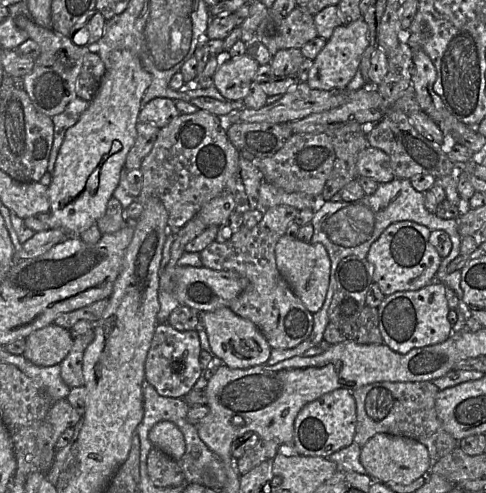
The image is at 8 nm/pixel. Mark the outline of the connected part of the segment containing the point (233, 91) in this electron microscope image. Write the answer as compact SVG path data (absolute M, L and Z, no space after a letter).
M222 53L222 63L214 74L214 86L228 101L244 100L260 65L248 55L230 57Z

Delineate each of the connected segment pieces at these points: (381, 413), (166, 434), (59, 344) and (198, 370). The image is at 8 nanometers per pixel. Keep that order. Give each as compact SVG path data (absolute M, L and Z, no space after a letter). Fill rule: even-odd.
M432 381L377 382L354 390L357 418L354 442L363 447L379 433L411 438L427 447L432 466L459 446L459 441L444 429L438 418L435 403L439 391Z
M160 421L149 431L149 440L175 461L181 460L185 453L185 439L180 429L170 421Z
M52 323L32 332L26 338L26 348L22 355L37 366L53 366L60 364L68 355L73 341L68 329Z
M167 322L158 323L145 361L145 381L161 396L184 398L202 376L201 350L196 330L178 331Z

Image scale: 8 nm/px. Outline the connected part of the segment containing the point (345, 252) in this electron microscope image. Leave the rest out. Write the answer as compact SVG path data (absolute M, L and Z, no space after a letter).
M394 178L390 182L380 183L373 194L365 195L356 201L326 200L322 207L314 212L311 222L314 232L310 241L312 244L322 243L331 260L329 285L325 301L321 309L313 314L314 325L310 336L291 349L272 348L267 365L275 365L295 356L304 356L309 348L324 340L324 331L329 323L328 310L335 290L336 270L339 262L351 255L366 258L371 245L380 237L383 231L392 223L400 221L412 221L427 227L430 231L442 230L449 235L452 242L451 252L447 257L442 258L434 281L439 281L450 288L457 295L459 301L463 299L463 291L460 286L461 272L447 273L447 266L460 254L461 237L458 233L457 221L442 219L436 214L428 212L424 205L424 193L415 190L410 180Z

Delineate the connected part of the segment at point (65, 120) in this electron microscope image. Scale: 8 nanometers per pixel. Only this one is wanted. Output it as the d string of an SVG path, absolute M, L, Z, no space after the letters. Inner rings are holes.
M76 97L67 105L62 113L51 117L54 125L54 139L47 167L49 173L54 171L66 131L78 122L82 113L88 109L90 102Z

